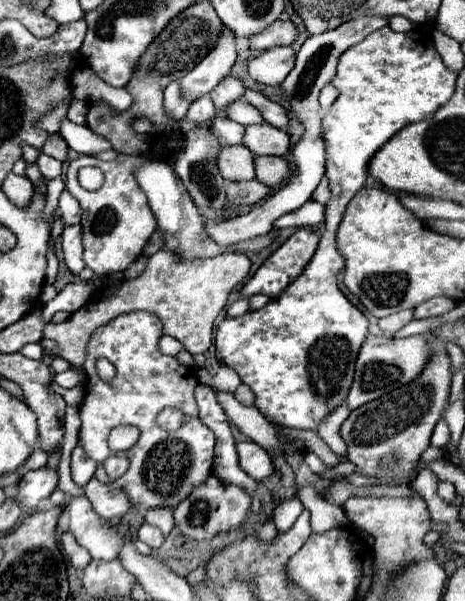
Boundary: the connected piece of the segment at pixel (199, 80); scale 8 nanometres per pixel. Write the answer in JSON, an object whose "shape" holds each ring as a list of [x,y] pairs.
{"shape":[[[223,27],[215,49],[211,49],[211,53],[181,79],[181,89],[185,97],[193,101],[209,93],[231,71],[235,57],[235,37],[231,37],[231,29]]]}

